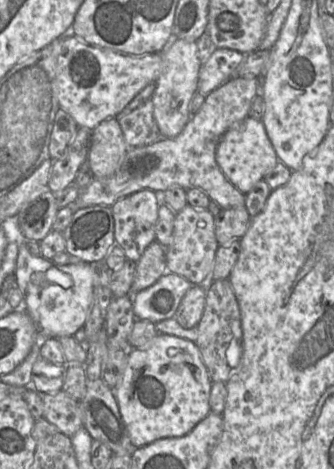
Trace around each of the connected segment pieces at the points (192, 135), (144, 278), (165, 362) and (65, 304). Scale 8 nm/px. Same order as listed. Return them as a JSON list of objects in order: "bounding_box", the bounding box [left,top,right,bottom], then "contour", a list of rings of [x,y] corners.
[{"bounding_box":[67,78,261,210],"contour":[[[231,78],[227,82],[225,82],[223,85],[221,85],[219,88],[214,90],[213,92],[207,94],[205,96],[205,101],[200,108],[200,110],[193,116],[190,116],[187,124],[185,125],[184,129],[182,132],[177,135],[174,138],[171,139],[162,139],[159,140],[153,144],[147,145],[147,146],[141,146],[141,147],[132,147],[129,148],[122,164],[120,167],[117,169],[117,171],[110,177],[107,178],[94,178],[92,182],[84,189],[79,189],[79,196],[76,200],[76,202],[73,205],[67,206],[67,207],[73,207],[75,210],[80,209],[80,208],[85,208],[89,206],[94,206],[94,205],[104,205],[104,206],[109,206],[111,207],[114,203],[116,203],[118,200],[129,196],[133,193],[136,193],[140,190],[144,189],[149,189],[154,192],[164,192],[167,189],[170,188],[183,188],[185,190],[188,189],[193,189],[197,188],[202,191],[204,191],[209,198],[216,202],[222,209],[230,209],[230,208],[235,208],[235,207],[245,207],[245,199],[246,199],[246,194],[242,193],[240,190],[238,190],[225,176],[225,174],[222,172],[222,170],[219,168],[217,161],[216,161],[216,149],[218,146],[219,141],[223,137],[223,135],[227,132],[228,129],[230,129],[232,126],[235,124],[243,121],[245,118],[248,117],[248,113],[252,104],[253,99],[257,96],[260,95],[260,86],[261,86],[261,79],[257,78]]]},{"bounding_box":[129,241,167,297],"contour":[[[153,241],[136,262],[134,282],[129,296],[133,297],[138,292],[149,288],[167,271],[165,248]]]},{"bounding_box":[113,333,212,447],"contour":[[[159,333],[145,347],[131,348],[121,382],[113,388],[120,412],[135,447],[189,433],[211,412],[212,380],[197,345]]]},{"bounding_box":[14,244,94,338],"contour":[[[21,244],[14,275],[24,296],[24,310],[31,317],[39,335],[50,338],[73,336],[80,328],[84,327],[93,299],[94,271],[90,263],[58,265],[44,257],[32,255],[25,245]]]}]

